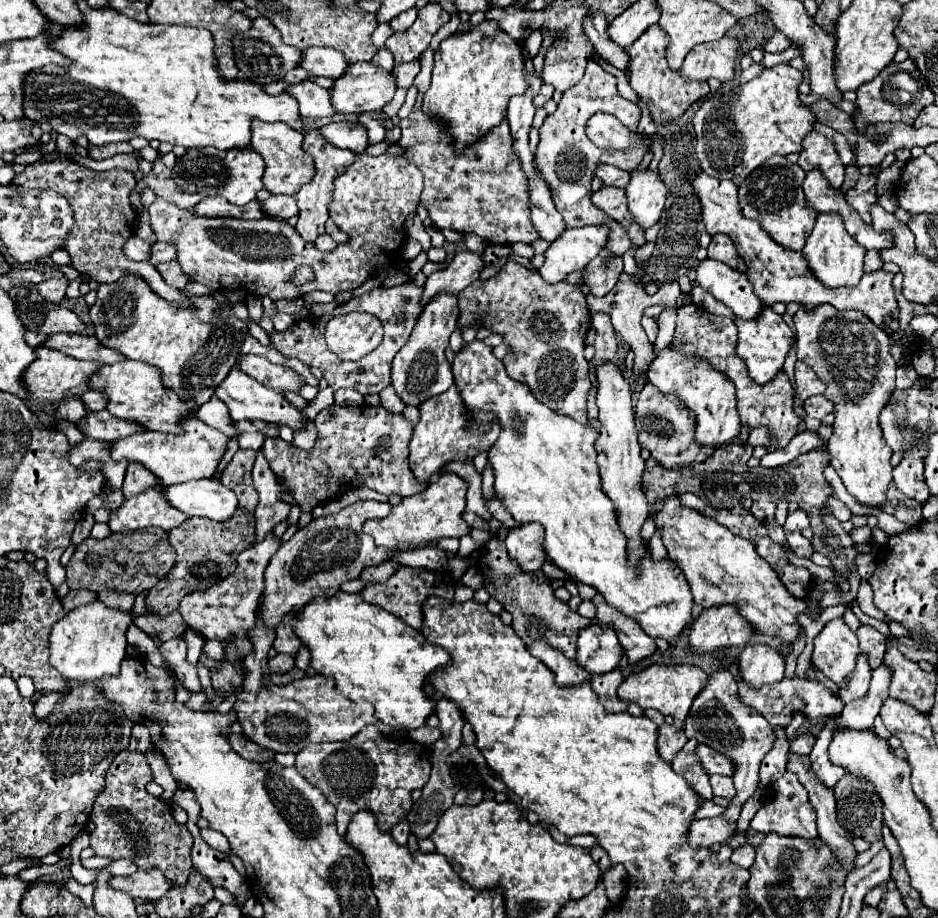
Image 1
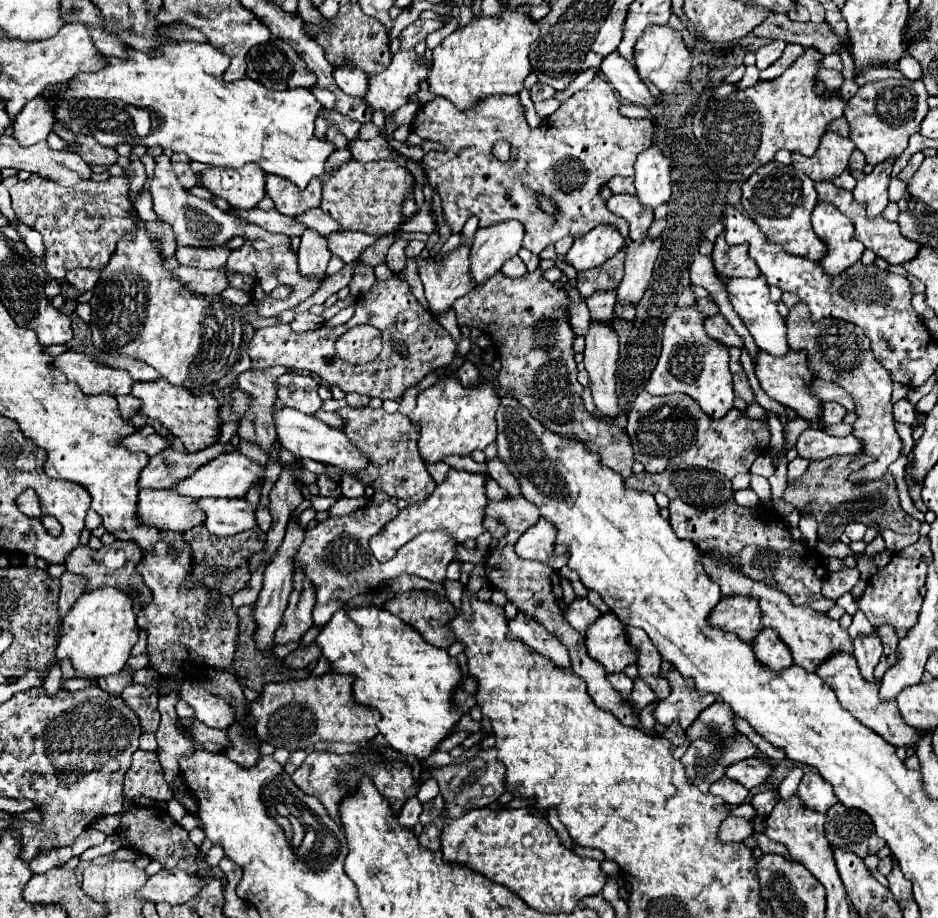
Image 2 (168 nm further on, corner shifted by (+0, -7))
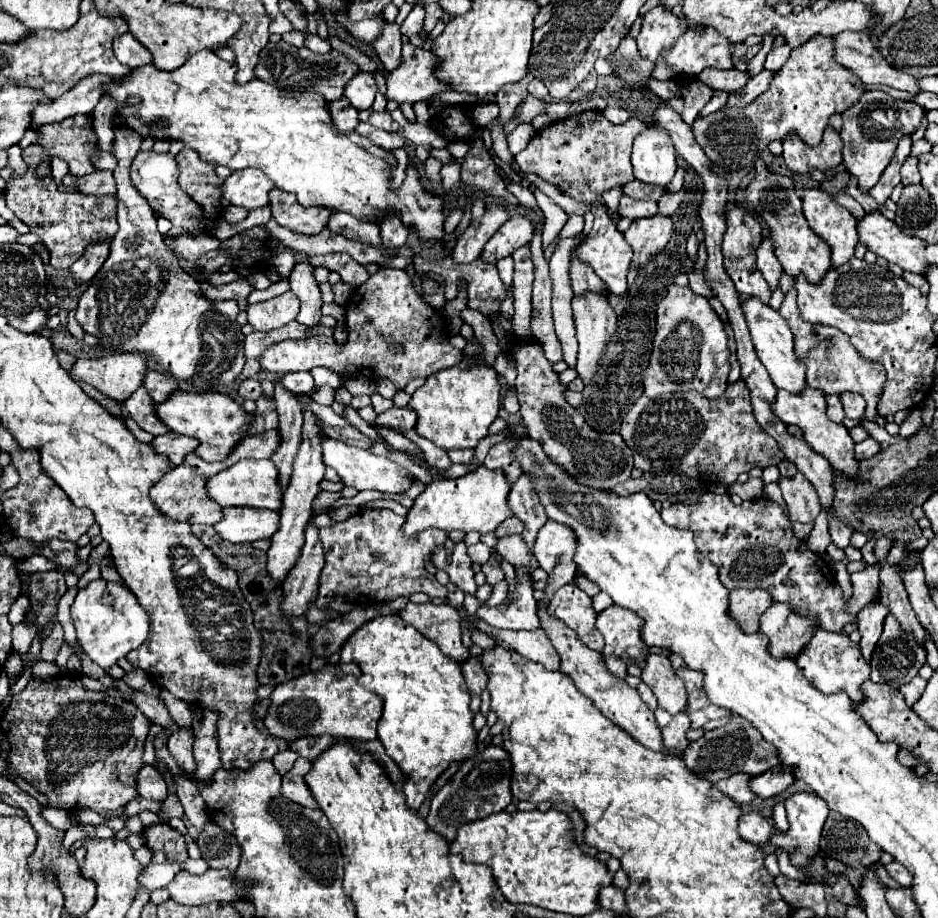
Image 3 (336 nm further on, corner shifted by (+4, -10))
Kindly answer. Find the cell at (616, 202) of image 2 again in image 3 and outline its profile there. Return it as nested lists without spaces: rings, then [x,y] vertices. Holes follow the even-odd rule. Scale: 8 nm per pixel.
[[[622,197],[618,205],[618,215],[626,217],[630,221],[642,219],[642,217],[654,217],[656,215],[656,203],[654,201],[638,201],[632,197]]]

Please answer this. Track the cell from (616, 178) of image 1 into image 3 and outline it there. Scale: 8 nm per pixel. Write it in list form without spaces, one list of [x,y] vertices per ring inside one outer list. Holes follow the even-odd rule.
[[[630,181],[626,185],[622,185],[624,195],[634,197],[634,199],[646,199],[646,201],[658,201],[662,197],[662,193],[666,191],[666,187],[652,187],[652,185],[644,185],[640,181]]]

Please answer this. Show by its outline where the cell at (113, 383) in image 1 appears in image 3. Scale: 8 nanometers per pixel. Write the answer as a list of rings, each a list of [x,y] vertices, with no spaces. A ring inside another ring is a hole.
[[[174,391],[170,399],[156,403],[154,411],[158,419],[174,433],[188,435],[200,441],[200,445],[194,449],[198,457],[204,461],[220,461],[224,459],[230,449],[242,441],[246,435],[246,427],[250,425],[250,415],[228,395],[210,391],[210,393],[186,393],[186,391]]]

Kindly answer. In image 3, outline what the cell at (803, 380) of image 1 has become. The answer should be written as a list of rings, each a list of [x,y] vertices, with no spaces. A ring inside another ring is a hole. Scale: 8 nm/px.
[[[842,393],[840,399],[842,399],[842,405],[844,405],[844,411],[846,411],[848,419],[860,419],[864,415],[866,403],[864,403],[862,395],[858,395],[858,393]]]

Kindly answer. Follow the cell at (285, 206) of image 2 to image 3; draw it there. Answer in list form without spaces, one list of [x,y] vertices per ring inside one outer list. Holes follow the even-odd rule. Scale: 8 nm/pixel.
[[[280,189],[270,191],[270,207],[272,217],[282,227],[290,227],[290,231],[296,233],[320,233],[330,217],[326,207],[302,207],[296,201],[296,195]]]

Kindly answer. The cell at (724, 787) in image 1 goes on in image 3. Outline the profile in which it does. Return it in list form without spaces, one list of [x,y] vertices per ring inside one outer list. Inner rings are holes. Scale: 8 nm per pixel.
[[[736,773],[728,779],[722,779],[716,783],[716,787],[724,793],[724,795],[730,795],[730,799],[734,799],[736,803],[750,803],[752,799],[756,799],[756,795],[748,789],[748,779],[750,775],[746,773]]]

